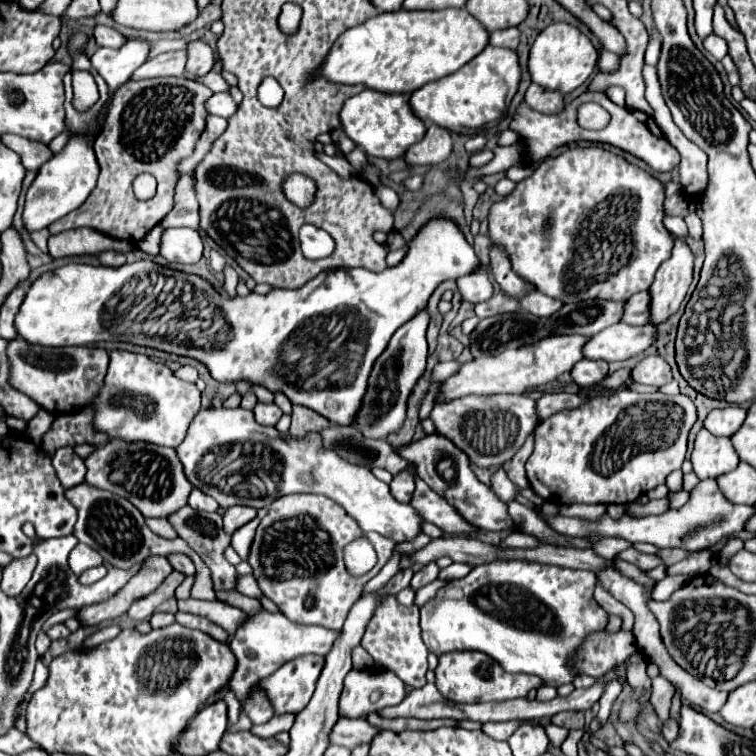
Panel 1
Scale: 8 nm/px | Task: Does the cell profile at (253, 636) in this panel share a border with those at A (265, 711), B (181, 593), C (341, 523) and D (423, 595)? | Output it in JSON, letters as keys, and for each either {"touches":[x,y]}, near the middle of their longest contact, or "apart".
{"A":{"touches":[245,693]},"B":"apart","C":{"touches":[308,624]},"D":"apart"}

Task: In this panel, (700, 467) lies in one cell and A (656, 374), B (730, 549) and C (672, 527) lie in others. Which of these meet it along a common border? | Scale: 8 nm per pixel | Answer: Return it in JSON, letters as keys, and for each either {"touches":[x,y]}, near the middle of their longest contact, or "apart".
{"A":"apart","B":"apart","C":{"touches":[708,478]}}

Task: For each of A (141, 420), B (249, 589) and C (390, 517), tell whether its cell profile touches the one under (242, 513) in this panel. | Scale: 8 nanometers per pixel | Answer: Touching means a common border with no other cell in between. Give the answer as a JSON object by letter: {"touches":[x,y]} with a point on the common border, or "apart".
{"A":"apart","B":"apart","C":{"touches":[243,504]}}

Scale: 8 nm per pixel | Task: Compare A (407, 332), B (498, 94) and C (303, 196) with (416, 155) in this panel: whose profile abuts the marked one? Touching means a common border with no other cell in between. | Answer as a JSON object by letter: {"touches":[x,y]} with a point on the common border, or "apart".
{"A":"apart","B":{"touches":[441,127]},"C":"apart"}

